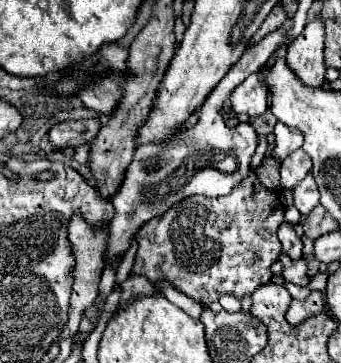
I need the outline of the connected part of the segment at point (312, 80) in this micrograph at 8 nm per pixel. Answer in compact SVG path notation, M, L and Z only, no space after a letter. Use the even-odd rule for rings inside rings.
M313 18L307 22L305 30L289 44L287 64L291 72L309 88L321 88L325 84L323 66L323 18Z

